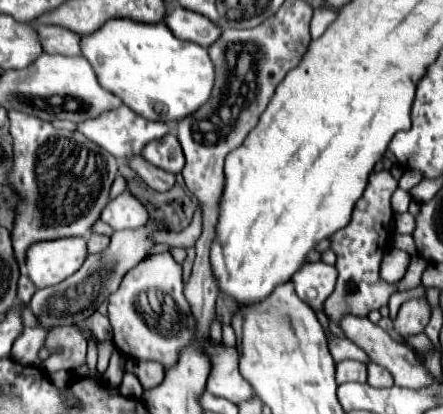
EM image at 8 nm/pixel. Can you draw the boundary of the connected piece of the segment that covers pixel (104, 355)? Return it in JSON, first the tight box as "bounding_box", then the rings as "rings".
{"bounding_box":[96,342,114,374],"rings":[[[98,342],[98,366],[96,366],[98,374],[104,374],[104,372],[106,372],[112,350],[114,350],[114,344],[112,344],[112,342],[104,342],[104,344]]]}

